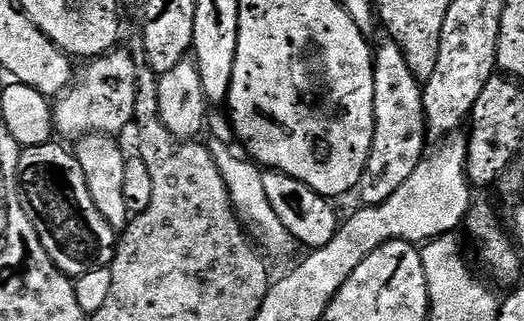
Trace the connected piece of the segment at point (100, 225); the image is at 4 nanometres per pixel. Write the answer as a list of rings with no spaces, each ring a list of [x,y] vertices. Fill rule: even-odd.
[[[57,144],[22,148],[17,168],[17,191],[21,195],[23,211],[27,219],[31,219],[39,235],[39,243],[43,243],[49,258],[66,277],[76,279],[87,271],[104,269],[113,264],[113,251],[118,234],[107,223],[107,219],[99,215],[99,207],[91,203],[91,191],[87,191],[87,179],[83,179],[83,167],[79,167],[79,163],[68,148],[64,149]]]

